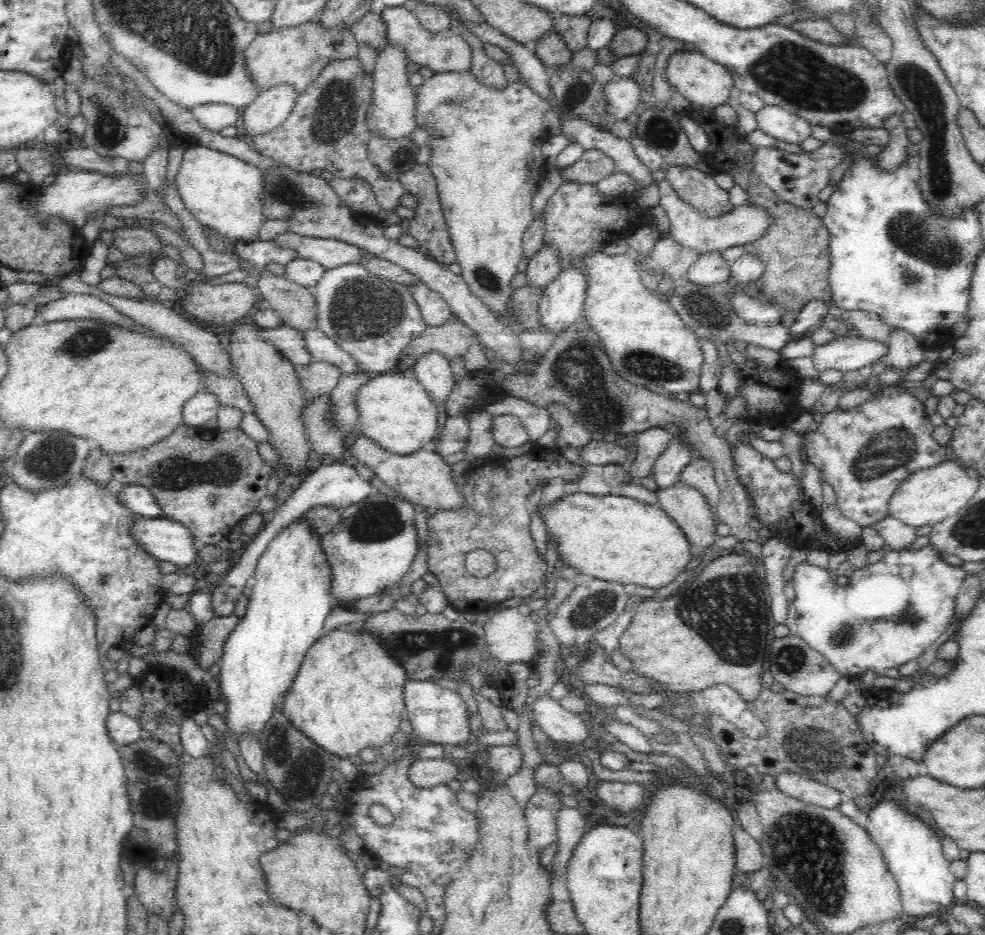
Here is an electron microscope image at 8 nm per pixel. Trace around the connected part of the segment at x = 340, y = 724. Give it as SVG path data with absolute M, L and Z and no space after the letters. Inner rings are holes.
M334 629L323 633L308 650L294 684L284 696L281 712L296 730L330 754L350 759L365 748L379 752L400 731L405 710L403 684L406 681L404 669L384 651L375 634Z

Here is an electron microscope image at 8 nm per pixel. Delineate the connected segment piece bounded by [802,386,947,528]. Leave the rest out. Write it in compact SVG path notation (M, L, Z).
M880 386L862 406L828 412L816 431L806 430L802 437L807 461L818 468L821 480L832 486L840 513L863 528L888 516L888 501L909 474L947 460L946 445L934 441L933 428L925 406L916 397L898 387Z

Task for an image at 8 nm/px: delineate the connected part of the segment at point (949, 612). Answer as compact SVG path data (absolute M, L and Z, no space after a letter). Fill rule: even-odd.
M928 546L922 548L922 550L916 550L915 552L907 552L906 550L890 550L890 552L884 553L884 558L878 560L875 564L868 563L862 568L851 568L850 572L843 581L835 582L832 580L832 574L828 568L821 568L817 565L811 565L809 563L803 563L796 567L796 572L793 577L793 584L796 590L796 597L787 601L787 615L783 624L786 624L789 630L789 634L801 638L810 649L817 651L830 666L839 674L839 678L853 680L858 679L862 674L866 672L873 672L877 676L882 676L884 672L890 669L898 669L904 664L917 660L924 654L926 649L932 644L932 642L940 638L940 634L944 634L948 630L948 624L953 618L953 608L956 596L967 578L968 574L959 567L954 567L943 562L938 551L933 550ZM801 612L801 618L796 619L796 613Z

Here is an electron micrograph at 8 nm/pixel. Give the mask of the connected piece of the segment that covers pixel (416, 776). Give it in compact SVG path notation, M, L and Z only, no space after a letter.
M443 758L416 759L407 770L408 778L420 789L447 784L456 779L456 765Z

